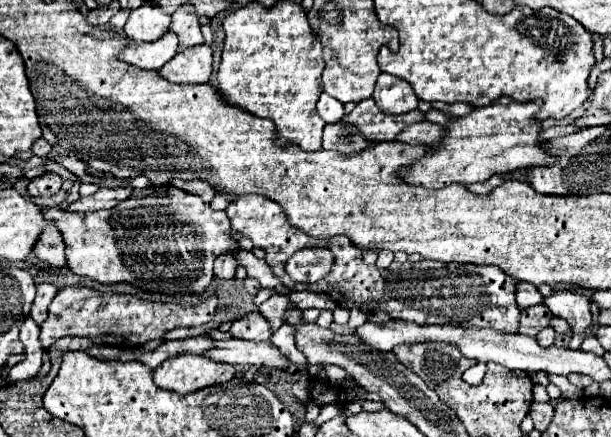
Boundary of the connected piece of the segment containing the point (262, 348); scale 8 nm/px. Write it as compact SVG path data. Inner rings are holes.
M247 340L217 342L205 356L227 364L247 364L267 368L285 368L289 364L289 360L281 354L281 350L271 342L247 342Z

